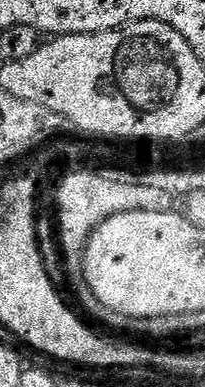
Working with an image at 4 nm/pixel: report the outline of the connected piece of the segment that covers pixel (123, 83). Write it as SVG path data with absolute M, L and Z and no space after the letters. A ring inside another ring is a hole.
M142 20L129 23L119 29L123 37L122 56L114 56L116 65L114 72L110 72L110 80L115 80L114 92L118 92L118 96L122 96L122 100L126 100L126 108L134 112L134 120L140 120L140 116L148 116L150 112L154 112L154 108L166 106L164 100L166 96L170 96L170 104L174 106L182 106L182 80L180 80L180 72L178 72L178 60L174 54L174 48L164 40L158 40L156 36L148 34L150 26L160 26L163 24L159 20L146 20L146 34L140 32Z

